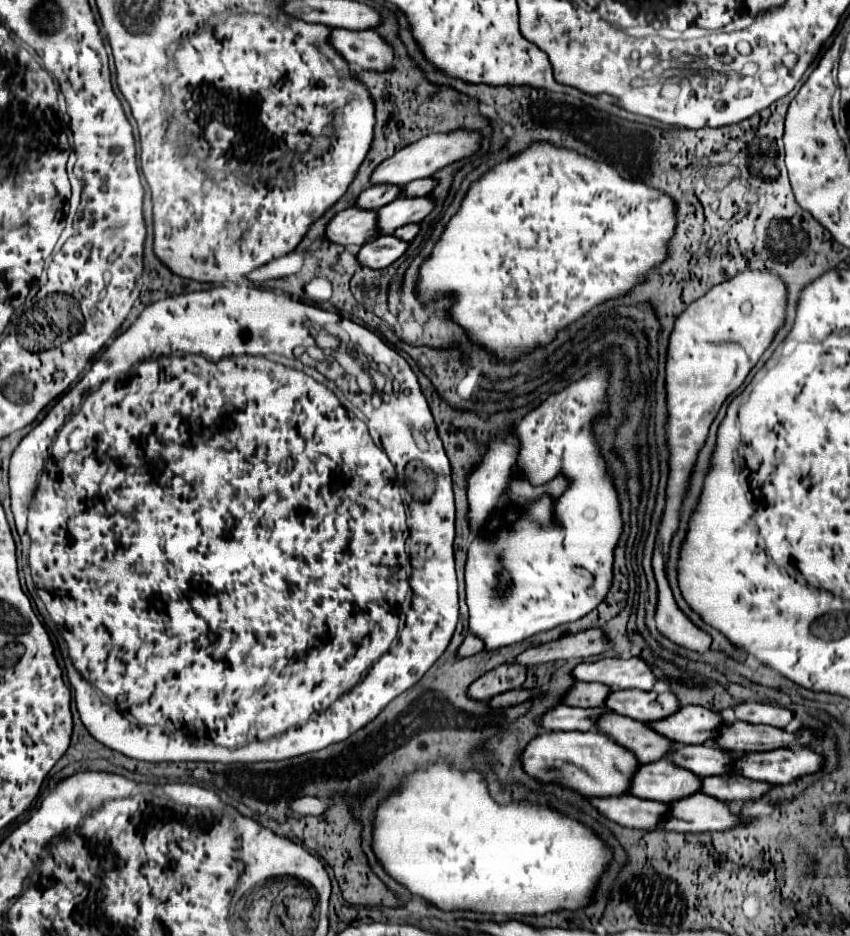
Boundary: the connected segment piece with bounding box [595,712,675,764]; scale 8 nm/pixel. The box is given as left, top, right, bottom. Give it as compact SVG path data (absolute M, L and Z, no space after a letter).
M603 712L601 718L597 718L595 728L609 736L611 740L615 740L617 744L621 744L623 748L629 748L639 764L661 760L675 746L667 742L667 738L653 732L647 724L637 722L633 718L617 716L613 712L611 714Z

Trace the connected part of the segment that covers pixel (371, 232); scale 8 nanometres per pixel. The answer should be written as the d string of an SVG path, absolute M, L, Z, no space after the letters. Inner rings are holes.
M347 208L335 214L325 226L325 238L341 246L361 246L365 240L375 238L377 212L365 212L359 208Z

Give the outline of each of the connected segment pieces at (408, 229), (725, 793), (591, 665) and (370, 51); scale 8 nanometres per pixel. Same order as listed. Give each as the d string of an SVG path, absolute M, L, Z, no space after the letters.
M407 224L407 226L397 228L397 230L393 232L393 236L399 238L399 240L403 240L403 242L409 242L409 240L415 238L417 232L419 232L419 224Z
M735 774L701 778L701 792L717 800L751 800L763 796L769 788L771 784L767 782L753 782Z
M605 658L597 662L581 662L575 666L571 676L579 682L605 684L611 690L651 690L657 682L657 676L641 658Z
M331 28L327 42L353 68L387 70L393 66L393 50L373 30Z

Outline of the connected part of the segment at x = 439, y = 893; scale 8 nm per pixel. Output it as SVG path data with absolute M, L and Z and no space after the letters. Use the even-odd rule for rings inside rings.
M435 764L429 766L429 770L423 772L415 772L411 774L403 788L389 796L381 808L377 810L377 818L375 818L375 834L373 834L373 848L375 854L381 862L381 866L385 868L385 872L395 878L397 882L401 882L411 894L419 894L425 900L429 900L431 904L443 908L443 910L475 910L475 912L487 912L487 914L545 914L545 912L553 912L559 908L581 908L587 906L591 902L591 892L595 888L595 880L603 870L603 864L609 860L609 850L603 846L603 842L597 838L597 834L593 834L593 830L589 830L587 826L563 818L557 812L545 810L541 806L535 804L519 804L519 802L511 802L511 804L495 804L493 798L487 792L487 784L483 782L481 774L477 772L457 772L447 768L447 764Z

